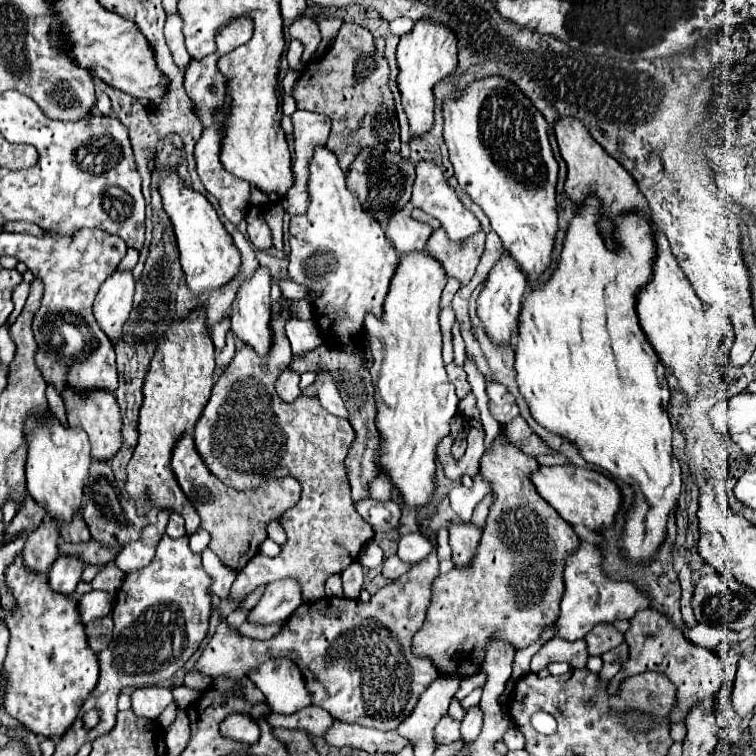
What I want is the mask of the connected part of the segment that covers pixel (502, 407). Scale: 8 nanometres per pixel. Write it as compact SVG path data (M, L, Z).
M496 381L488 383L488 397L490 397L492 417L500 425L506 425L508 421L512 421L520 413L514 395L502 383L496 383Z

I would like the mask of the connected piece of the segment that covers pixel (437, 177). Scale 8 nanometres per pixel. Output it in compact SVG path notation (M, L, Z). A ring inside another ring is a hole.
M418 161L416 163L416 179L412 185L412 205L426 211L428 215L440 219L444 231L448 233L448 237L452 241L464 241L466 237L474 235L476 229L480 229L480 221L472 215L472 211L468 211L462 201L458 199L458 195L454 193L454 189L448 185L442 169L432 163L432 161Z

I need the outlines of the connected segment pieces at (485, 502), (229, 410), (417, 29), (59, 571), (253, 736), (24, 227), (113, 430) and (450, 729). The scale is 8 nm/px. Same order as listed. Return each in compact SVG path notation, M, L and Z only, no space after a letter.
M488 493L488 495L486 495L486 497L476 505L476 509L474 509L472 523L476 523L480 529L484 527L484 521L486 521L486 517L488 517L488 511L490 511L492 501L494 501L494 497L492 497L492 493Z
M280 297L280 315L272 313L272 353L268 353L268 357L260 357L258 353L254 353L254 349L248 349L248 345L240 345L230 365L226 367L218 383L212 387L212 397L204 407L204 413L200 415L200 421L196 423L194 429L196 451L200 453L208 471L214 477L218 477L222 483L234 489L246 489L246 487L256 487L258 483L262 483L262 479L292 475L302 485L302 497L298 505L294 505L280 521L288 537L286 543L282 545L280 555L278 557L256 555L252 557L252 561L248 561L246 569L238 573L230 591L230 597L238 601L244 599L248 593L252 593L258 585L272 583L286 577L294 577L300 581L306 603L324 599L326 579L352 565L352 561L356 561L358 553L362 551L364 543L374 537L372 527L356 513L350 499L350 483L346 477L344 457L356 437L352 425L346 419L334 417L326 409L322 409L316 397L312 399L298 397L294 403L284 403L280 401L274 389L278 373L284 371L292 361L292 351L285 333L286 321L290 321L292 317L294 313L290 311L288 299Z
M420 19L418 23L414 23L412 31L400 37L398 43L398 65L400 65L400 91L402 91L402 105L404 111L410 119L410 133L412 135L422 135L426 133L432 123L434 123L434 95L432 89L434 85L450 75L456 69L456 35L452 33L452 29L448 29L442 23L436 23L432 19Z
M58 555L58 559L54 561L48 579L50 579L50 587L58 593L64 595L74 595L76 585L82 577L84 571L84 561L80 561L80 557L72 557L72 555Z
M230 713L220 725L220 733L226 737L236 737L248 745L254 745L260 737L258 723L246 713Z
M26 221L8 222L4 224L3 231L10 233L29 233L37 237L44 235L44 230L41 227Z
M64 387L62 399L64 399L64 405L66 405L68 423L74 425L74 427L80 425L88 433L92 457L94 459L112 459L114 453L118 453L118 449L122 445L122 433L120 433L122 417L120 417L120 409L116 405L114 395L104 391L104 389L92 389L90 393L76 393L76 391Z
M444 715L442 719L440 719L440 723L436 725L436 729L434 729L434 733L436 733L436 743L454 743L454 741L458 741L460 739L460 723L458 721L454 721L452 717L448 717L448 715Z

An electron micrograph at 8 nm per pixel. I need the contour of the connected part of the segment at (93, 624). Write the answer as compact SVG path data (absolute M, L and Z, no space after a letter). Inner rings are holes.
M108 615L108 617L98 617L96 621L90 621L86 625L86 633L88 633L88 643L90 647L100 653L102 649L108 647L110 639L113 637L113 619Z

